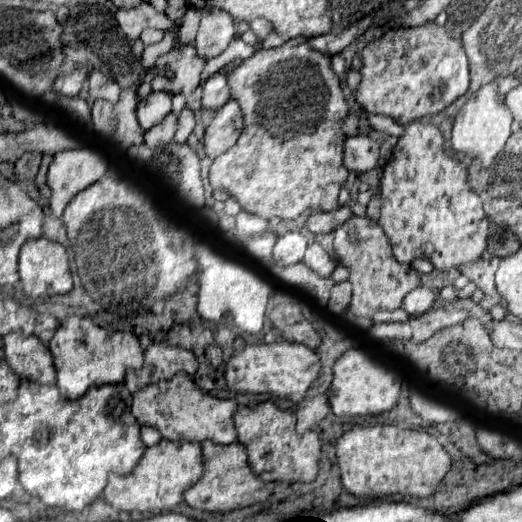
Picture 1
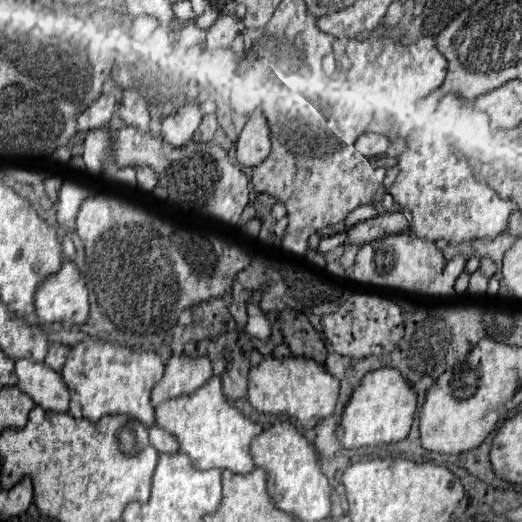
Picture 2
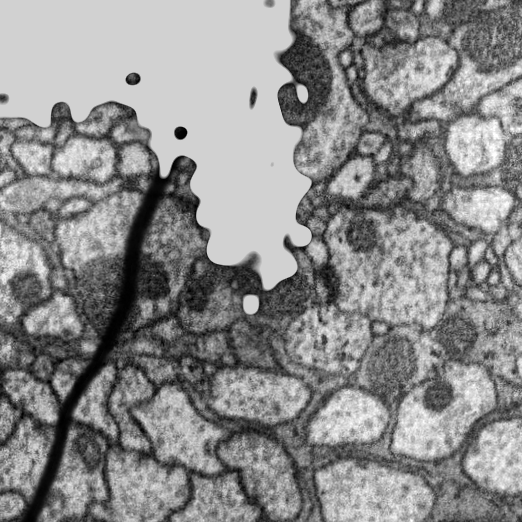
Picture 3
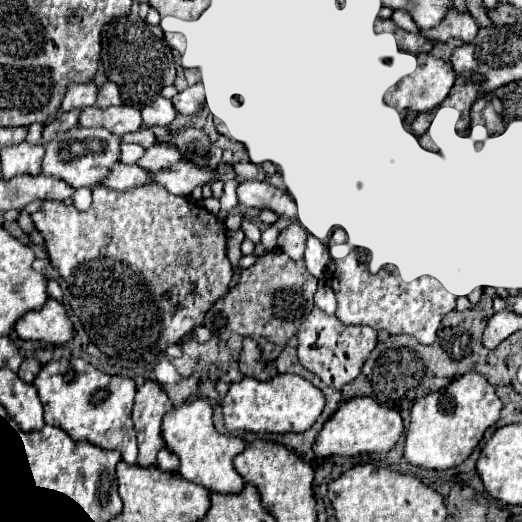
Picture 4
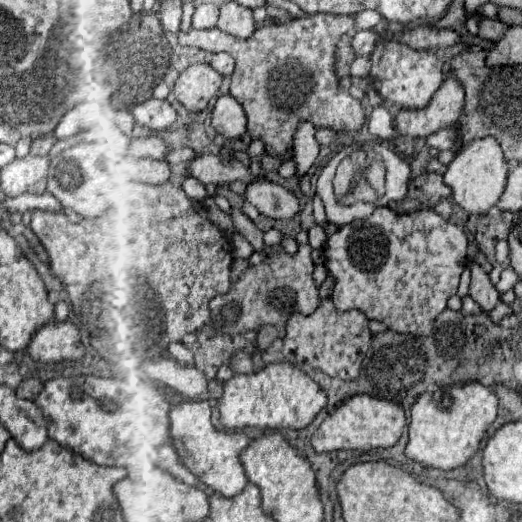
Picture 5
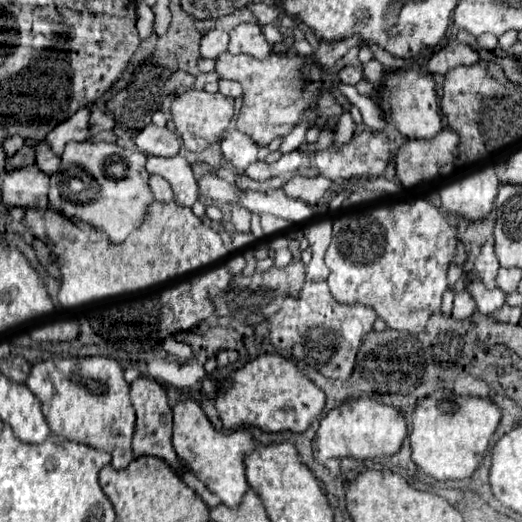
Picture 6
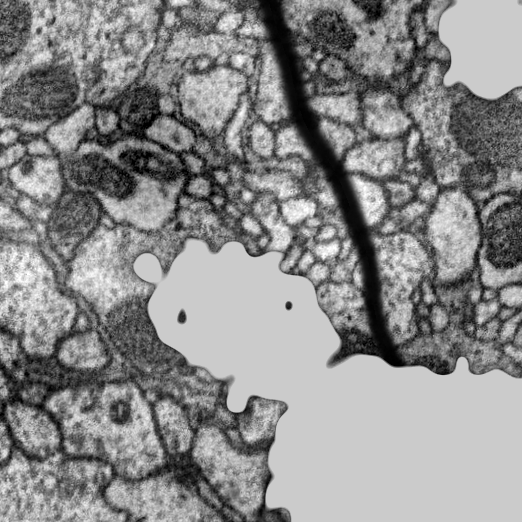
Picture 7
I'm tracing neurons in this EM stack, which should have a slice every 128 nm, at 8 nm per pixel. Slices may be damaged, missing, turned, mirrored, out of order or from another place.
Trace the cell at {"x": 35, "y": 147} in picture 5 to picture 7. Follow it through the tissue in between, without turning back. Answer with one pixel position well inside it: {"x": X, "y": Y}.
{"x": 13, "y": 154}

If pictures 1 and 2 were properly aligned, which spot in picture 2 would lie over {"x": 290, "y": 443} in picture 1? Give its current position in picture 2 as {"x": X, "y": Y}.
{"x": 298, "y": 471}

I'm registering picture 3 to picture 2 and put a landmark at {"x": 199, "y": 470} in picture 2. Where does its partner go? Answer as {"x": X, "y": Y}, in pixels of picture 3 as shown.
{"x": 161, "y": 461}

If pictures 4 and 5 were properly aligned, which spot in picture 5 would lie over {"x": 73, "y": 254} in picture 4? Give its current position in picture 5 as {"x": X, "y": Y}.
{"x": 75, "y": 263}

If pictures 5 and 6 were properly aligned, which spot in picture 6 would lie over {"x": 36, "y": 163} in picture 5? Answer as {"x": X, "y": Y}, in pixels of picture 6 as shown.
{"x": 38, "y": 163}

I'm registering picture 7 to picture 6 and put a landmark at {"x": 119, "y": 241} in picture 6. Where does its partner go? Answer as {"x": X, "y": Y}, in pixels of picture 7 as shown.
{"x": 126, "y": 223}

